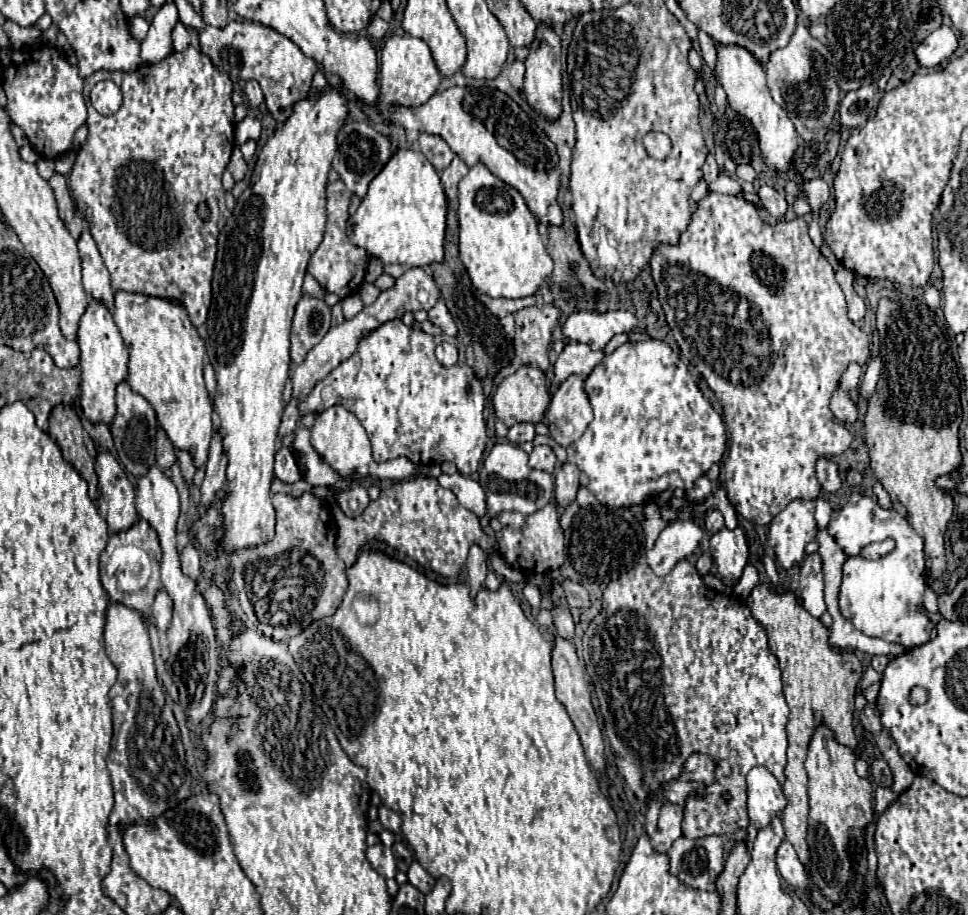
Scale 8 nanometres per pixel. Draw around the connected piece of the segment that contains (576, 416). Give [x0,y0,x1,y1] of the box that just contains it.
[547,375,593,447]

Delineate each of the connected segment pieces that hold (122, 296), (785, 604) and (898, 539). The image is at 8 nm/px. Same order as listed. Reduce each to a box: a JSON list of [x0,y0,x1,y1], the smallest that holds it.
[[113,291,215,469],[747,585,869,867],[829,493,935,649]]

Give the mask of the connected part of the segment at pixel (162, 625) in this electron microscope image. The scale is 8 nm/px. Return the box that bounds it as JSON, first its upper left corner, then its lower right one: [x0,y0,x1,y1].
[151,589,173,633]

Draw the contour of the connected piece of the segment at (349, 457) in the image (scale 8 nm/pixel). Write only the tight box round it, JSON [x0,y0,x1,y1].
[311,405,373,477]

